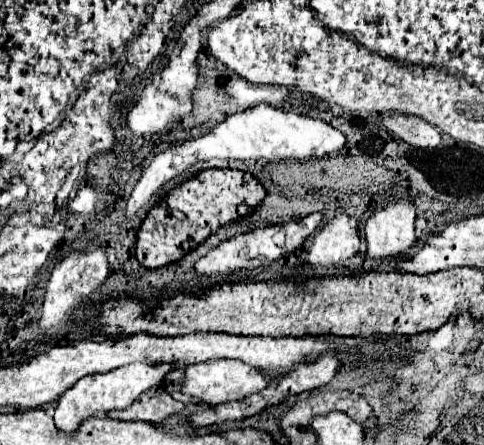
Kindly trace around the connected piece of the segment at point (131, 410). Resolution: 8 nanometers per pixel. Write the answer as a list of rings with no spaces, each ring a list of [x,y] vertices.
[[[158,394],[152,398],[138,398],[126,410],[112,410],[108,418],[116,420],[140,420],[140,422],[162,422],[170,414],[180,412],[184,408],[182,402],[176,402],[170,394]]]

